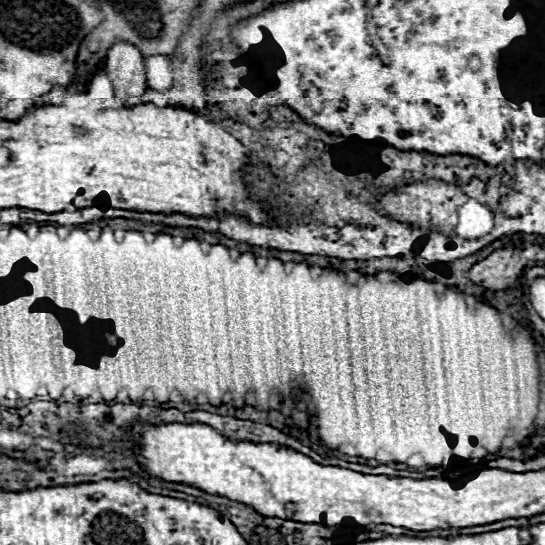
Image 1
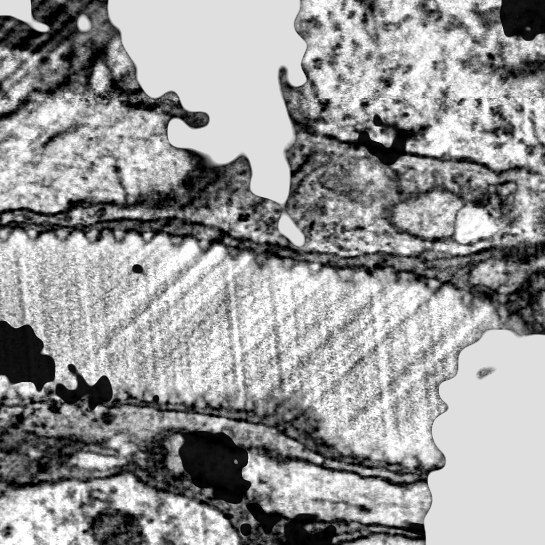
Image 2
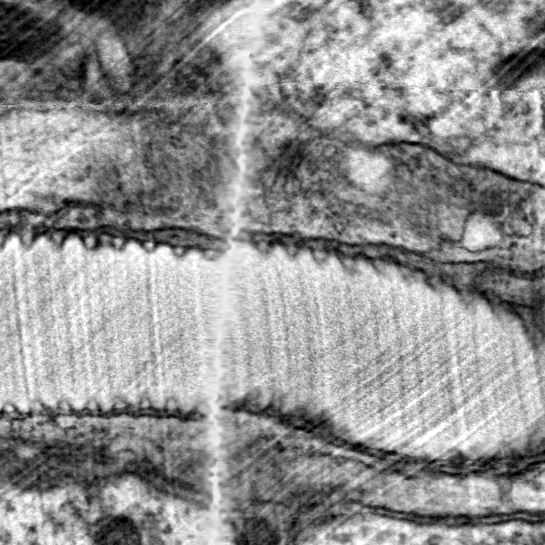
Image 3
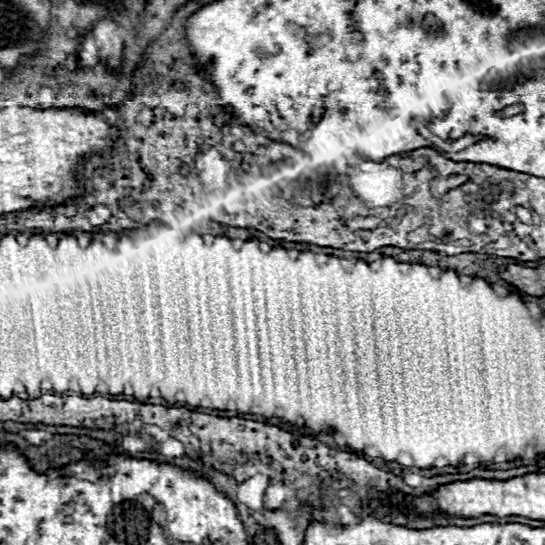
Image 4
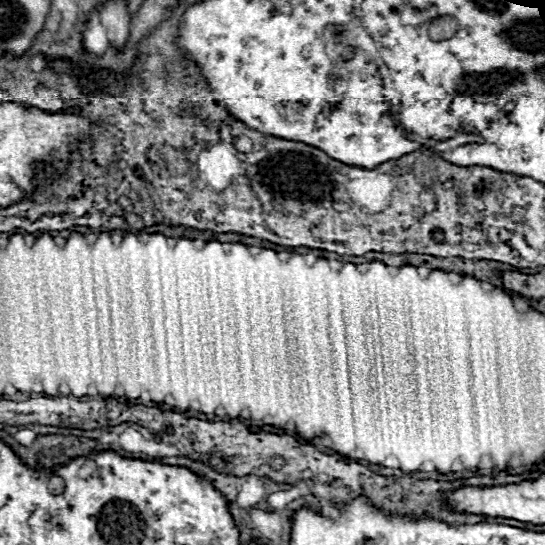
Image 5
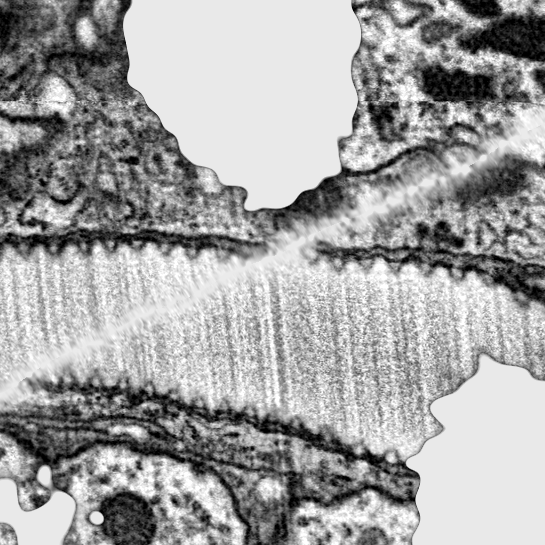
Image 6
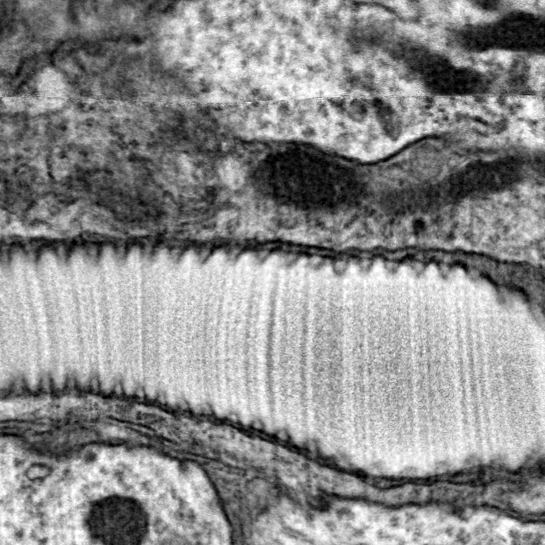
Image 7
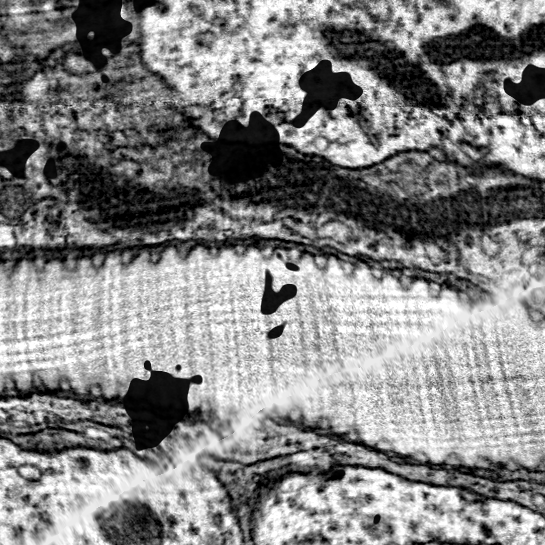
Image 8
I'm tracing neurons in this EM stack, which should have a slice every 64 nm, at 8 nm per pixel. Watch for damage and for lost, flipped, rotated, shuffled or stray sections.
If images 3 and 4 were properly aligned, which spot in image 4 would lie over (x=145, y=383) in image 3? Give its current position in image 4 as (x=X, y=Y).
(x=155, y=372)

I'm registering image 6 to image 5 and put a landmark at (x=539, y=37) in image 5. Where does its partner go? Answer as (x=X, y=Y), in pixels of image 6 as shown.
(x=534, y=40)

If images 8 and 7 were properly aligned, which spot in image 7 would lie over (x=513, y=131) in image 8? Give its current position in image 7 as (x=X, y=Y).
(x=533, y=108)

